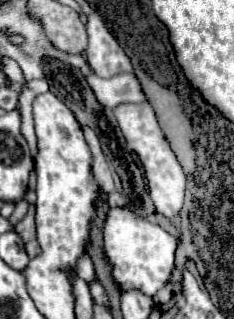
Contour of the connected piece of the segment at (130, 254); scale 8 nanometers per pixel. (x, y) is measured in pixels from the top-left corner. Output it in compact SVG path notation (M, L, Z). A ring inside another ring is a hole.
M134 214L134 230L132 230L132 226L130 228L124 228L124 226L126 224L118 224L118 222L116 224L110 222L110 226L108 226L108 222L106 222L106 230L104 230L104 254L106 254L108 262L112 264L112 278L120 290L138 290L146 296L154 296L170 280L172 268L174 268L174 250L176 250L178 242L164 228L160 228L158 224L152 224L146 218L140 218L136 214Z

